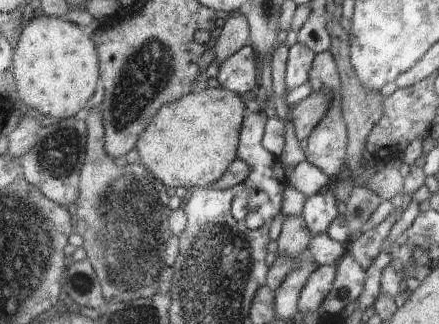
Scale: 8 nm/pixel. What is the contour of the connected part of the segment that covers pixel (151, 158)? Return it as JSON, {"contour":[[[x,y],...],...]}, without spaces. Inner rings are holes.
{"contour":[[[220,85],[182,95],[181,99],[163,106],[137,140],[134,148],[138,151],[139,162],[167,186],[209,187],[238,158],[244,109],[238,94]]]}

